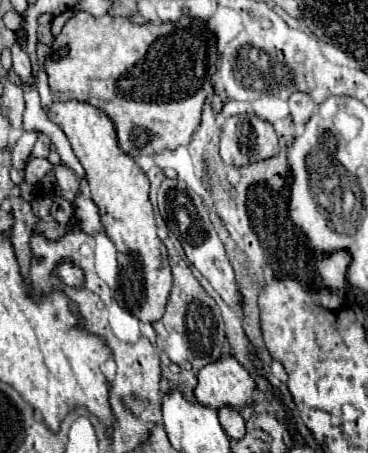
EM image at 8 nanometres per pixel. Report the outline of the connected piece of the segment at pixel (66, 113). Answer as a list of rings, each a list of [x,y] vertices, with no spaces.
[[[54,101],[46,115],[66,133],[74,153],[86,169],[86,179],[90,183],[94,203],[100,209],[104,231],[118,249],[118,283],[126,307],[144,323],[158,321],[164,315],[170,295],[172,273],[166,245],[156,235],[154,211],[148,199],[150,181],[146,173],[138,167],[134,157],[120,149],[112,119],[98,107],[80,101]]]

